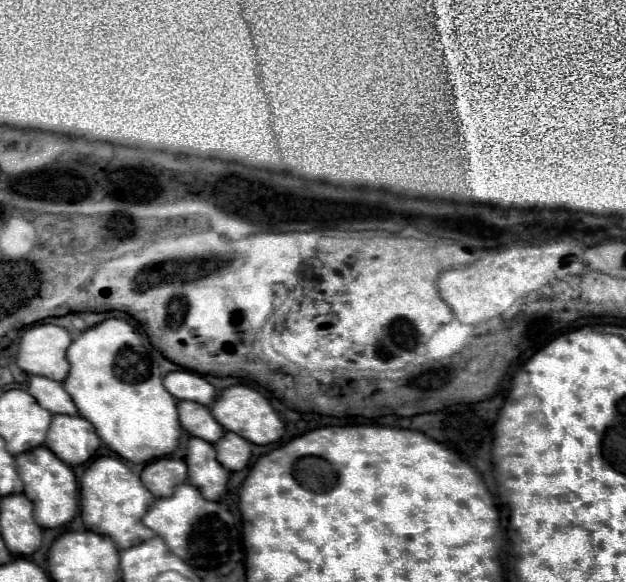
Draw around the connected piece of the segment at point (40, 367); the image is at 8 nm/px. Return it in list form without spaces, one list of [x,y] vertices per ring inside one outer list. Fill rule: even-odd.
[[[35,324],[25,330],[19,342],[17,366],[27,374],[39,374],[63,382],[69,372],[65,358],[71,336],[65,328],[53,324]]]

